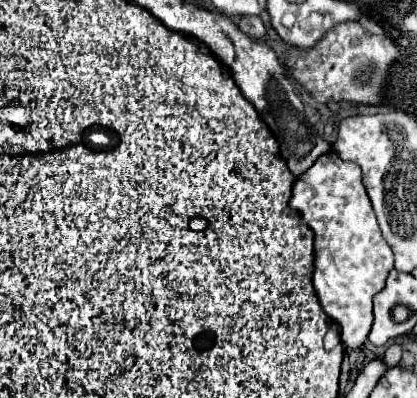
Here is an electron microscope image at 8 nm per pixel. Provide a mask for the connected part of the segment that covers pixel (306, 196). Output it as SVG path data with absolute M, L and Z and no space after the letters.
M333 151L325 153L295 181L289 205L299 211L303 223L315 233L313 287L317 291L319 303L323 311L341 327L341 343L349 349L361 349L369 337L369 329L373 323L373 295L385 287L385 279L393 269L393 251L381 237L381 229L369 203L369 195L365 193L361 169L357 169L357 165L353 163L341 161Z

